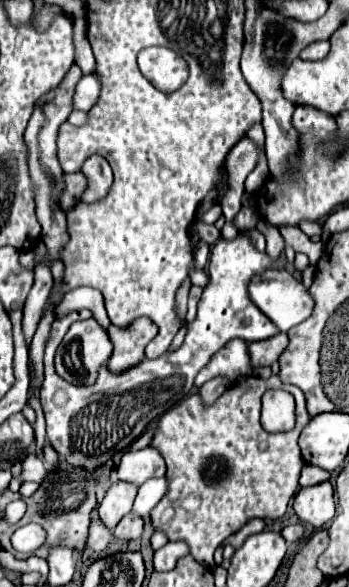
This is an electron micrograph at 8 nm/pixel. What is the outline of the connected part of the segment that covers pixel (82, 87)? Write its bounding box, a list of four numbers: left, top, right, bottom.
[74,73,100,111]

